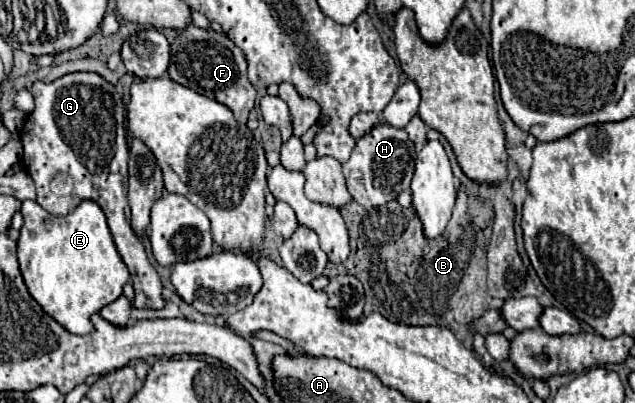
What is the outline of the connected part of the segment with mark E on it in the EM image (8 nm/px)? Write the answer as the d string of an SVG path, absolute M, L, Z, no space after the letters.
M85 200L67 216L53 216L37 202L23 202L21 214L25 220L17 242L21 274L29 294L41 304L41 308L63 328L81 336L91 332L93 326L89 318L103 306L105 308L99 312L101 318L113 326L129 326L131 304L121 294L131 274L115 248L101 206L93 200Z

